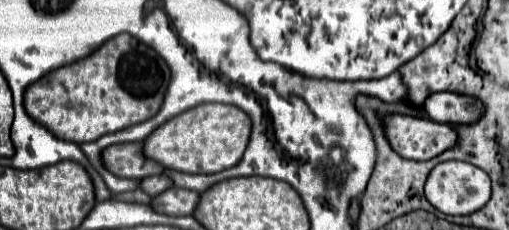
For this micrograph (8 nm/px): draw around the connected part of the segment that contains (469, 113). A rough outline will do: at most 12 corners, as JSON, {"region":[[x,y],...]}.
{"region":[[433,93],[423,109],[433,121],[477,123],[485,113],[479,99]]}

